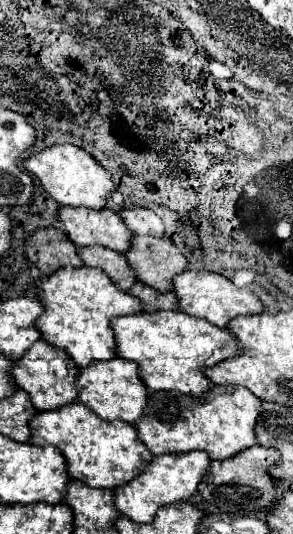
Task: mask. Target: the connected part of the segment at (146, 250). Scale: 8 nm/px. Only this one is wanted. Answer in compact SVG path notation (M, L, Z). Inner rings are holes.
M134 234L130 240L126 260L136 278L158 292L168 292L172 288L172 276L184 272L188 264L172 242L138 234Z

